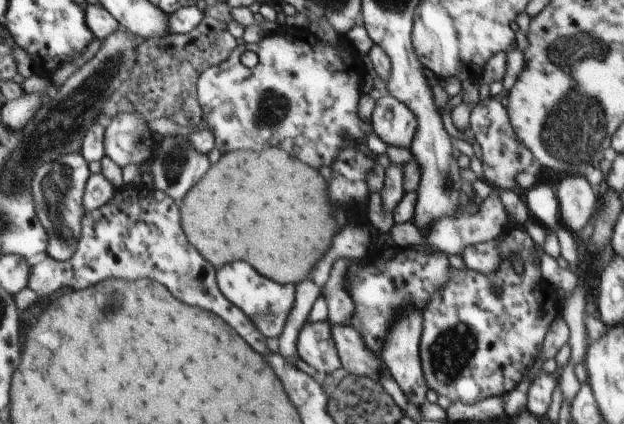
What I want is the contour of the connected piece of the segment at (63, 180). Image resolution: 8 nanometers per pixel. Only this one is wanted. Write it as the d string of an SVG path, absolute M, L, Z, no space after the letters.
M80 153L60 154L51 162L44 162L40 168L36 168L32 176L31 190L38 220L48 236L48 256L56 261L68 260L76 248L84 218L84 206L82 196L86 187L86 180L90 177L88 163Z

